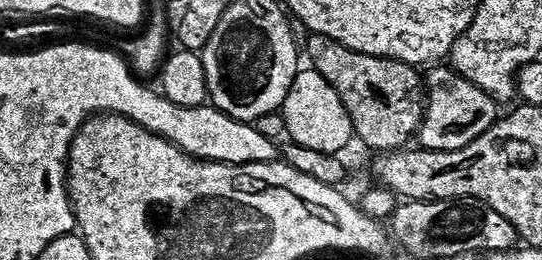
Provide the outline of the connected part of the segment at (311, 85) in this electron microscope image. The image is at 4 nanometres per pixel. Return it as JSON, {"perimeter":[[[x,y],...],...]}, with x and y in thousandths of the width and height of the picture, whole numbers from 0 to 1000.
{"perimeter":[[[581,262],[557,265],[542,308],[522,412],[526,500],[535,515],[533,531],[559,573],[577,573],[592,592],[627,596],[629,573],[644,542],[651,546],[655,519],[651,481],[624,377],[613,323]]]}

